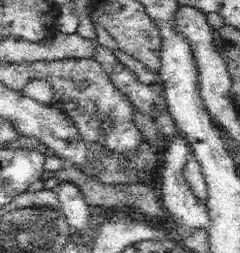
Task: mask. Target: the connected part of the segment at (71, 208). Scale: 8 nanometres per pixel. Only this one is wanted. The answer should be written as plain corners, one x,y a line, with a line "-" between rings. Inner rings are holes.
59,182
54,189
56,197
60,200
60,207
66,216
72,232
86,231
90,221
90,206
86,203
82,192
72,182

